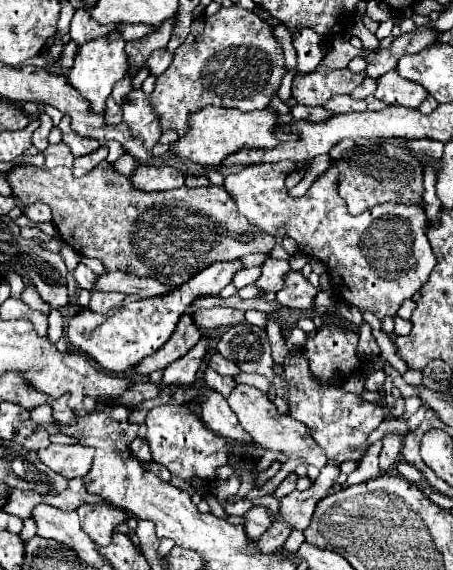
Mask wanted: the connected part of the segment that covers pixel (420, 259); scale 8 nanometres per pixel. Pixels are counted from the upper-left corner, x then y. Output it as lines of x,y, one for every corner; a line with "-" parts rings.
290,160
246,166
226,176
224,188
250,224
270,236
276,236
276,232
284,228
284,234
296,240
304,256
322,260
328,266
338,298
360,310
370,310
378,318
396,316
400,304
422,288
436,264
426,236
428,218
424,206
386,202
368,208
360,216
352,216
338,194
340,170
336,166
320,174
304,196
292,198
286,190
286,176
294,166

